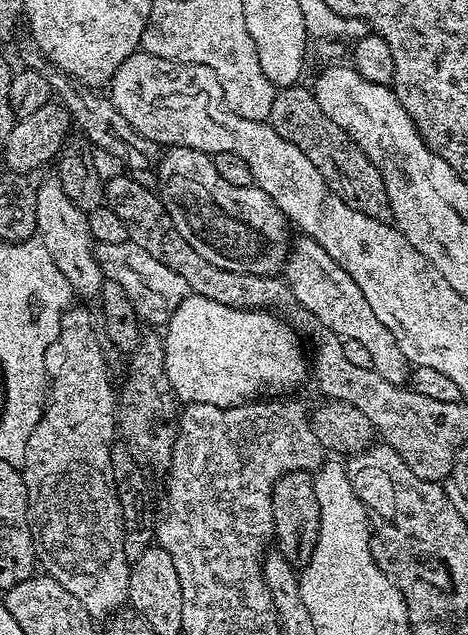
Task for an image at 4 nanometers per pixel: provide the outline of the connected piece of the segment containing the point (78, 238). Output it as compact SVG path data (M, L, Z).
M57 178L41 181L38 184L36 236L48 250L48 254L52 254L52 262L56 262L56 266L60 266L60 274L64 274L64 278L68 278L71 293L75 297L97 297L101 293L104 279L98 265L95 245L90 238L86 217L87 213L79 210L72 202L72 198L68 198L68 194L64 194L64 186Z

